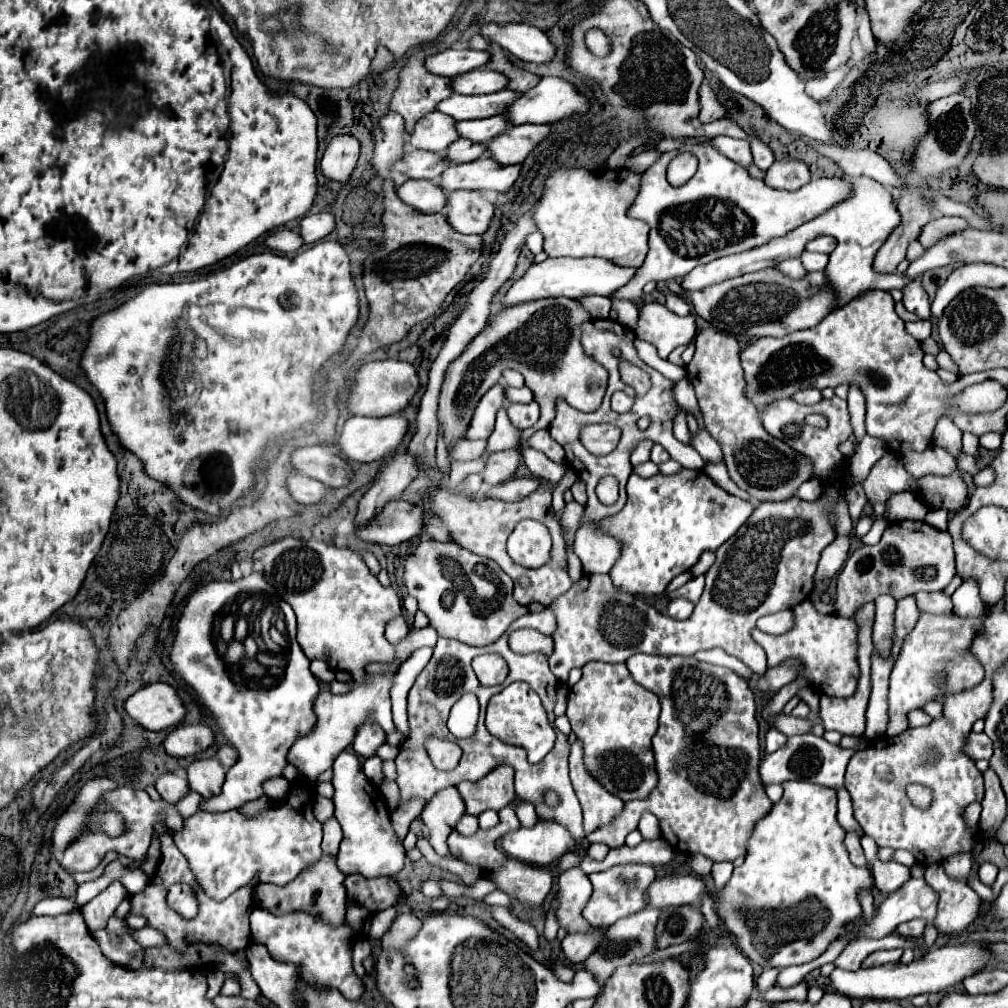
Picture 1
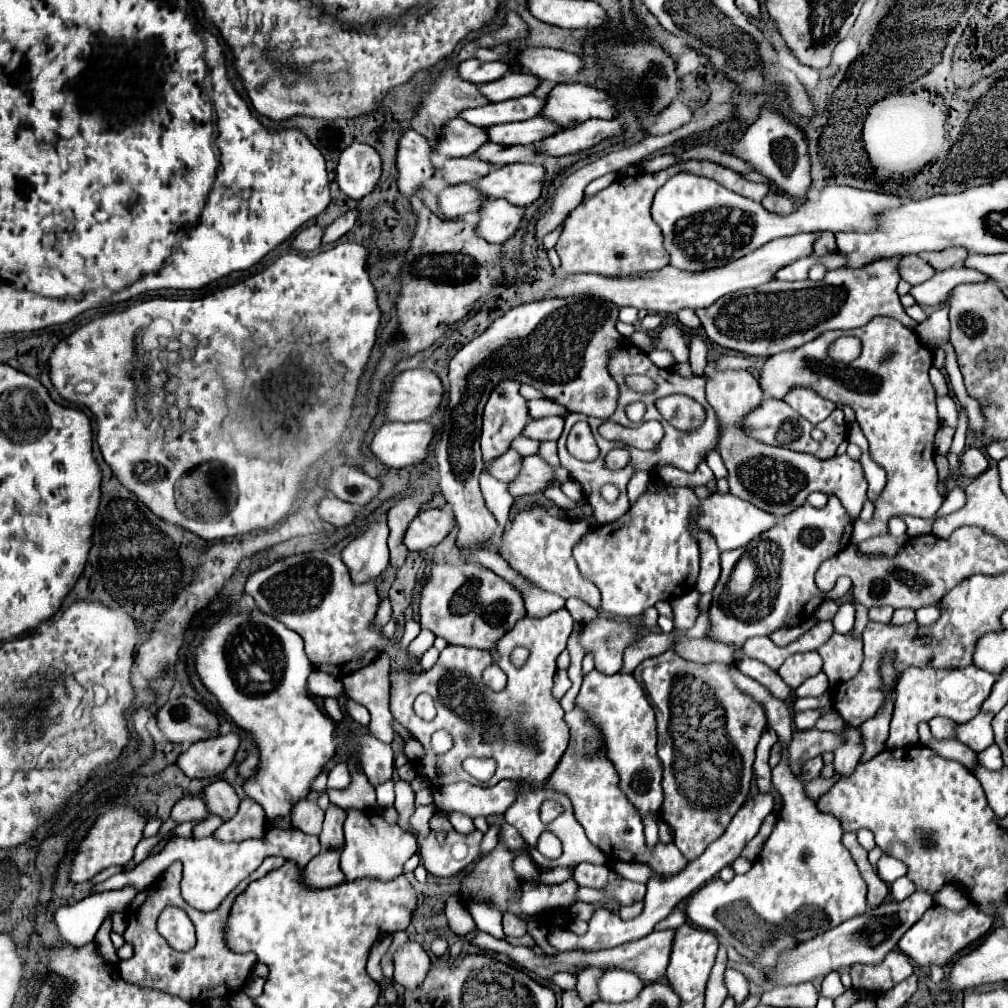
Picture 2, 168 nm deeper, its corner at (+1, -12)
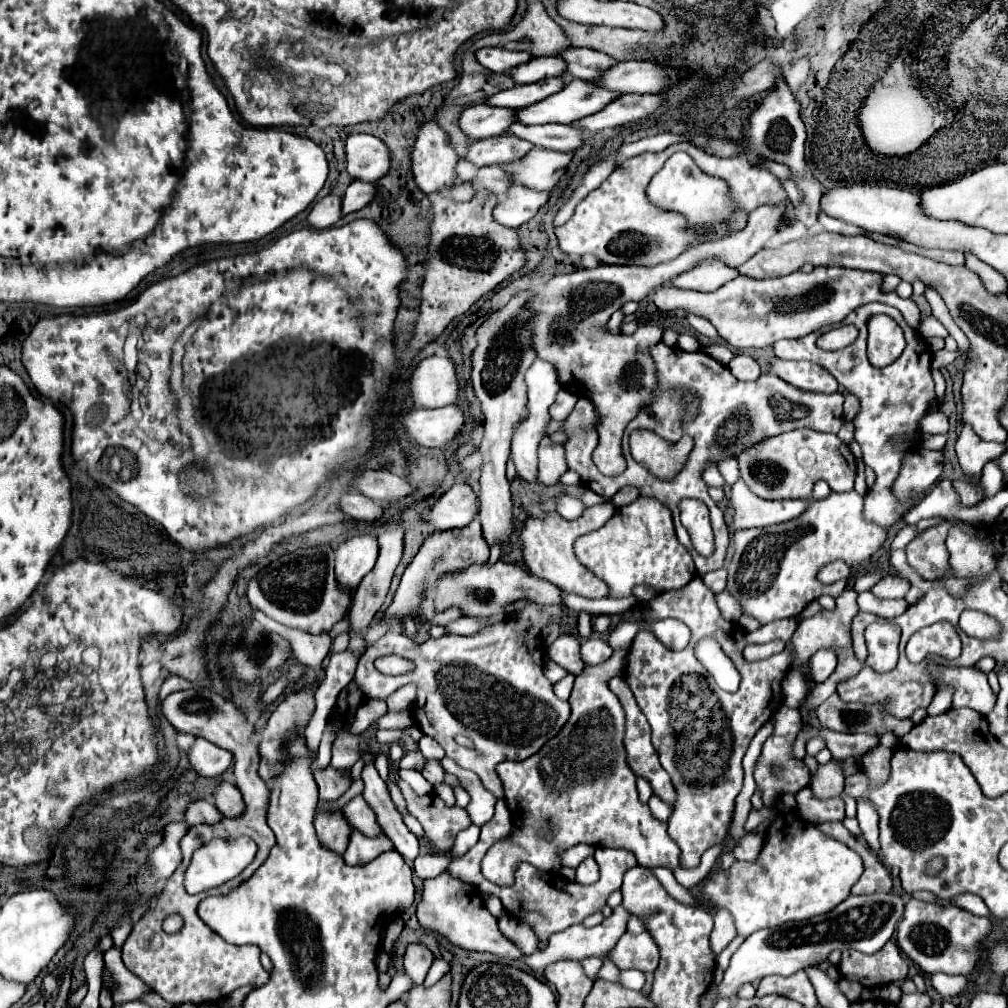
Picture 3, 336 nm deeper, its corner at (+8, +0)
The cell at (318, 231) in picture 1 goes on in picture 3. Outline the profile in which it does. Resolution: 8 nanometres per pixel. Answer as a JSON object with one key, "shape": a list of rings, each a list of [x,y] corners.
{"shape":[[[353,181],[341,199],[341,215],[349,215],[353,211],[363,209],[373,197],[375,197],[375,185],[373,183]]]}

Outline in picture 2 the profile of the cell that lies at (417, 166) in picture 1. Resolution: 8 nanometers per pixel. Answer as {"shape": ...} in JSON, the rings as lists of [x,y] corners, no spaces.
{"shape":[[[476,155],[472,157],[458,157],[458,159],[448,159],[448,163],[442,165],[440,173],[444,175],[444,179],[450,185],[456,183],[476,183],[478,179],[482,179],[484,175],[490,173],[490,169],[494,169],[496,165],[478,159]]]}

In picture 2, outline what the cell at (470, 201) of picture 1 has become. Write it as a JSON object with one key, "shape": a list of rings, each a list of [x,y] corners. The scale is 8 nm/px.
{"shape":[[[490,199],[484,203],[480,213],[482,219],[478,223],[478,235],[490,243],[504,243],[518,231],[526,207],[512,205],[506,199]]]}

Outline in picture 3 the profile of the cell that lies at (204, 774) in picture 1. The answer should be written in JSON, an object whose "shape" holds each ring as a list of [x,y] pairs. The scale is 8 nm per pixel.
{"shape":[[[227,781],[217,783],[217,789],[215,789],[213,797],[215,797],[215,807],[219,809],[221,815],[225,815],[225,817],[241,815],[243,799],[241,799],[241,793],[235,785],[231,785]]]}

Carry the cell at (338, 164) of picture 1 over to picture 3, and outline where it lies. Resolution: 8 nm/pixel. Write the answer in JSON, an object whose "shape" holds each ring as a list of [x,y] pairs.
{"shape":[[[349,135],[345,161],[351,179],[373,183],[389,169],[389,149],[373,135]]]}

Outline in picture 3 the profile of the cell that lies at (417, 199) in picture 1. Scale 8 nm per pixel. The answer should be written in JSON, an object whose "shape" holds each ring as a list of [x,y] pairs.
{"shape":[[[495,165],[481,167],[469,183],[473,185],[475,191],[487,191],[493,195],[503,195],[511,185],[509,175],[501,167],[495,167]]]}

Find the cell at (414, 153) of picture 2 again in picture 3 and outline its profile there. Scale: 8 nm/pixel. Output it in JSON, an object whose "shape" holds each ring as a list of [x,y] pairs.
{"shape":[[[433,121],[421,123],[421,127],[417,129],[417,137],[415,137],[415,143],[411,147],[409,157],[411,157],[413,179],[415,179],[417,187],[421,187],[423,193],[433,193],[433,191],[439,191],[443,187],[453,187],[453,183],[455,183],[453,167],[457,163],[457,153],[449,147],[445,131],[439,129]]]}

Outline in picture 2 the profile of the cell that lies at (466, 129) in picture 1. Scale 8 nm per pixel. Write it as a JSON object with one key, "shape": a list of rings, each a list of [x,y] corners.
{"shape":[[[542,115],[530,121],[502,123],[496,127],[488,127],[490,141],[502,145],[538,145],[540,139],[546,139],[556,133],[560,133],[560,125]]]}

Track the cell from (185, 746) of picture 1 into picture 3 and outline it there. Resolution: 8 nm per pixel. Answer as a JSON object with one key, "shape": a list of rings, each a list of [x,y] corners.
{"shape":[[[197,737],[193,747],[187,751],[191,767],[203,777],[217,777],[221,775],[233,761],[233,755],[207,739]]]}

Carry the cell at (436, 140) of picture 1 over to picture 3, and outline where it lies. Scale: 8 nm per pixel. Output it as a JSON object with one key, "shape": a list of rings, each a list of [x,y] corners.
{"shape":[[[471,105],[459,115],[459,127],[469,139],[485,139],[501,135],[513,123],[513,109]]]}

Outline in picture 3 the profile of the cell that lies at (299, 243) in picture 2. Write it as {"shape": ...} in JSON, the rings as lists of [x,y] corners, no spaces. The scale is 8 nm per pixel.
{"shape":[[[327,195],[323,199],[319,199],[311,213],[307,215],[307,223],[313,229],[327,229],[331,225],[335,225],[341,219],[341,199],[335,195]]]}

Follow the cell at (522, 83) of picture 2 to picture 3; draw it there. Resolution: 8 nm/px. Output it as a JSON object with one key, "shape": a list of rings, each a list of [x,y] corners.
{"shape":[[[533,57],[527,63],[521,63],[513,69],[509,69],[505,75],[511,77],[517,85],[527,85],[527,83],[537,83],[547,77],[561,75],[565,71],[565,63],[555,57]]]}

